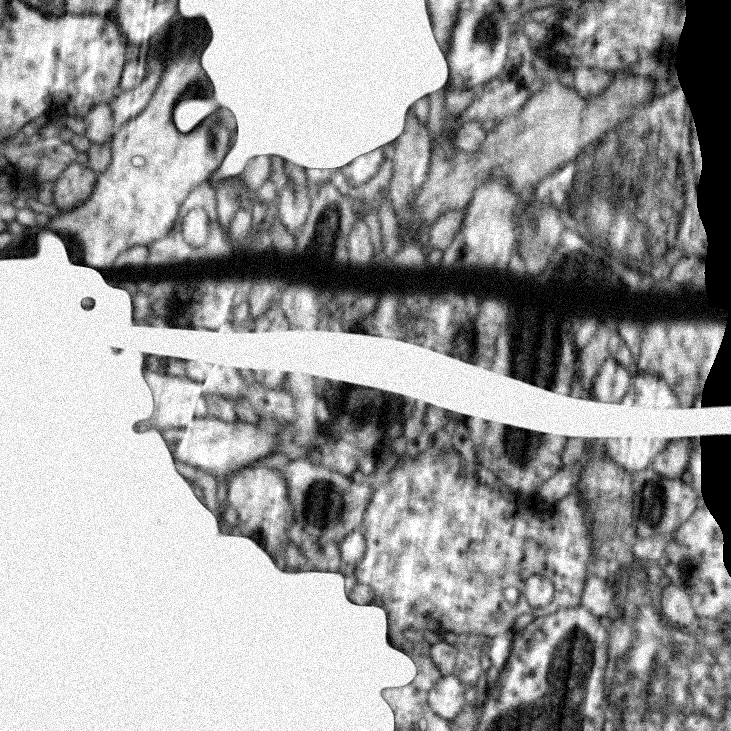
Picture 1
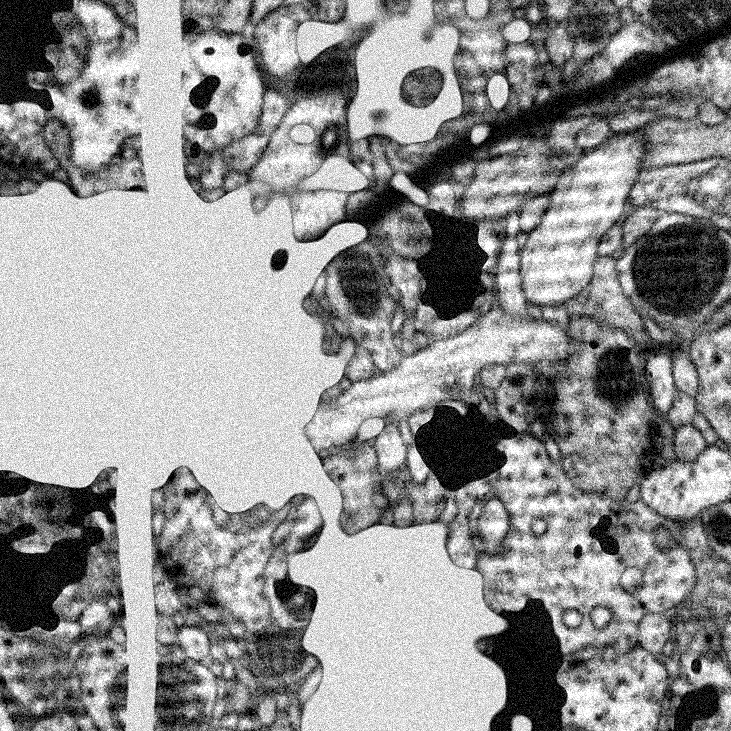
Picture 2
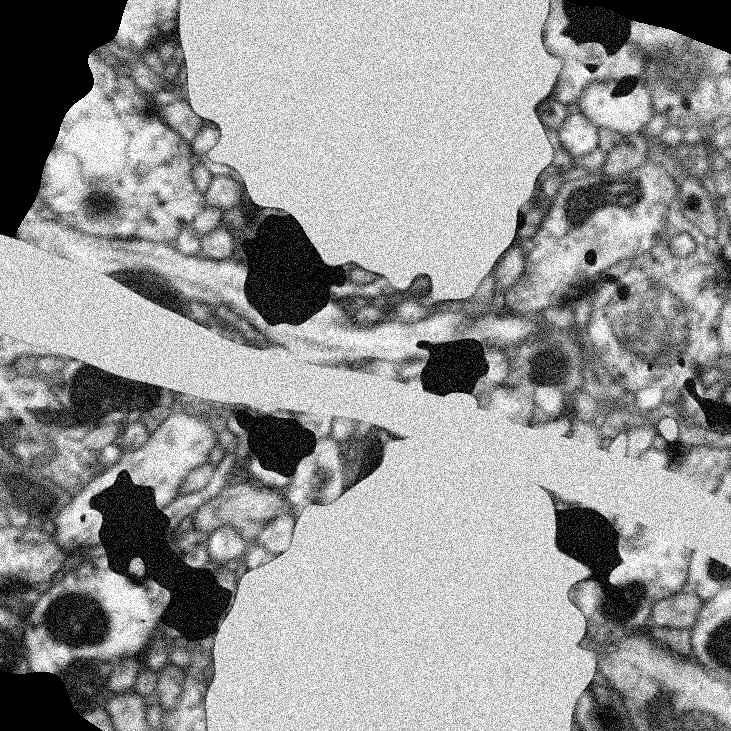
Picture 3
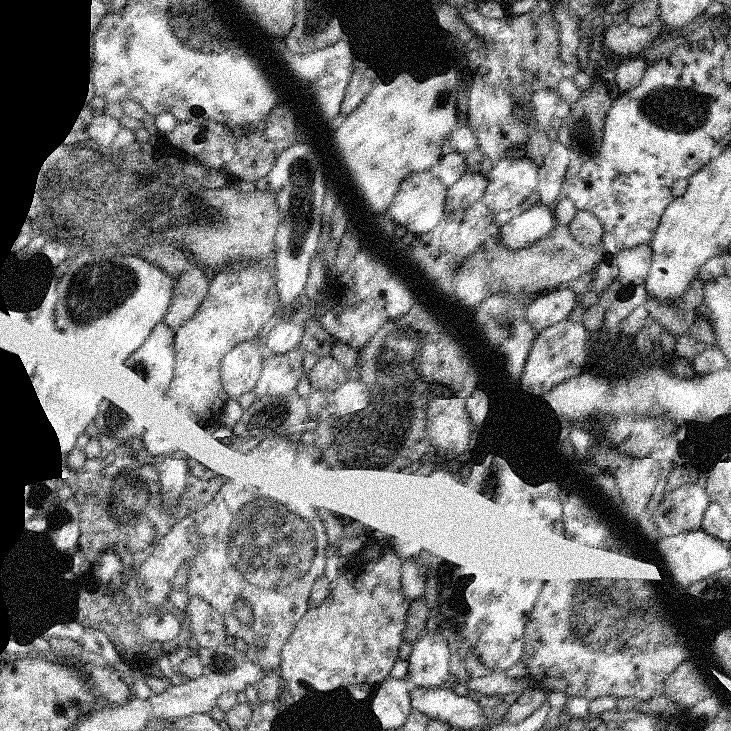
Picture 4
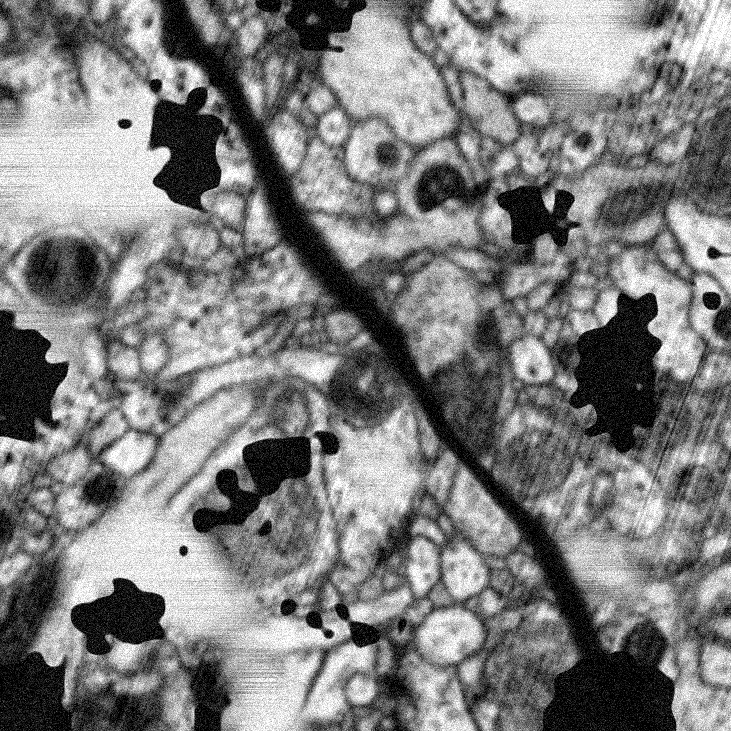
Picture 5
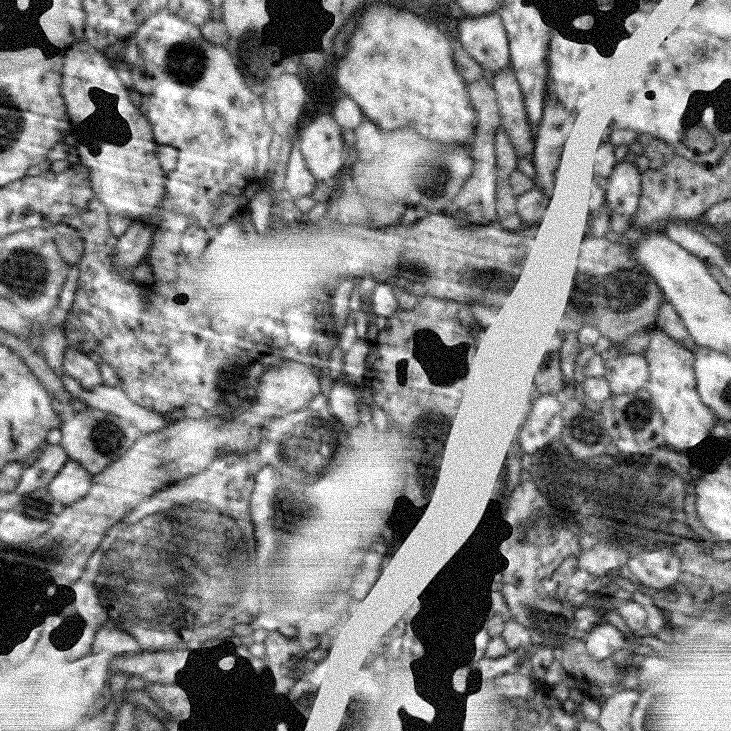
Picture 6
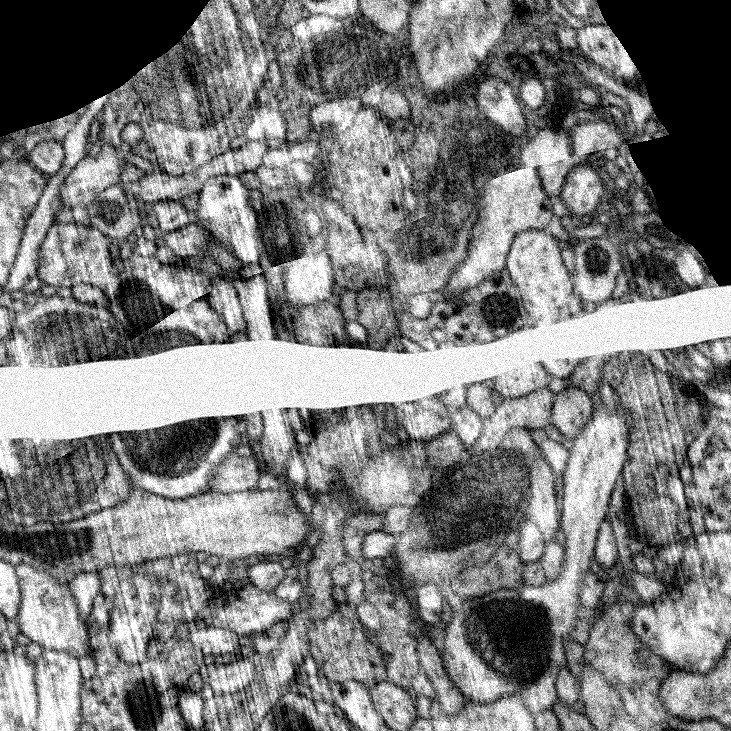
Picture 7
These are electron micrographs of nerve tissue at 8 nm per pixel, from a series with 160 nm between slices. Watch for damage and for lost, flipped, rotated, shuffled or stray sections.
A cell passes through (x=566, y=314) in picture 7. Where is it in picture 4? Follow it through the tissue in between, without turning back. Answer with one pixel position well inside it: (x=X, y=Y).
(x=238, y=305)

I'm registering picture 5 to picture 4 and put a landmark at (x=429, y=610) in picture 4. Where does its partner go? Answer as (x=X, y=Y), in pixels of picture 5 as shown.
(x=415, y=499)

